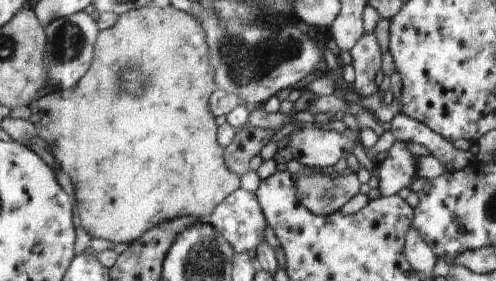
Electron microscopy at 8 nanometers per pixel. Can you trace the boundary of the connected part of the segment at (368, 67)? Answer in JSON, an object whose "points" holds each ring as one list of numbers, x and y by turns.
{"points":[[374,31,364,33,352,50,352,68,355,72,353,93,360,99,374,95,379,91,375,85,375,78,381,69,382,52]]}

